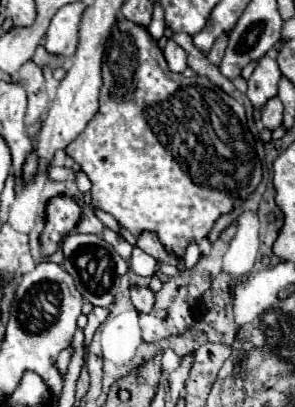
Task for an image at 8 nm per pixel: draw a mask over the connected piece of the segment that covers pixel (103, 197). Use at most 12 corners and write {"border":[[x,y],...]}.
{"border":[[127,18],[67,146],[185,254],[261,182],[243,104]]}

